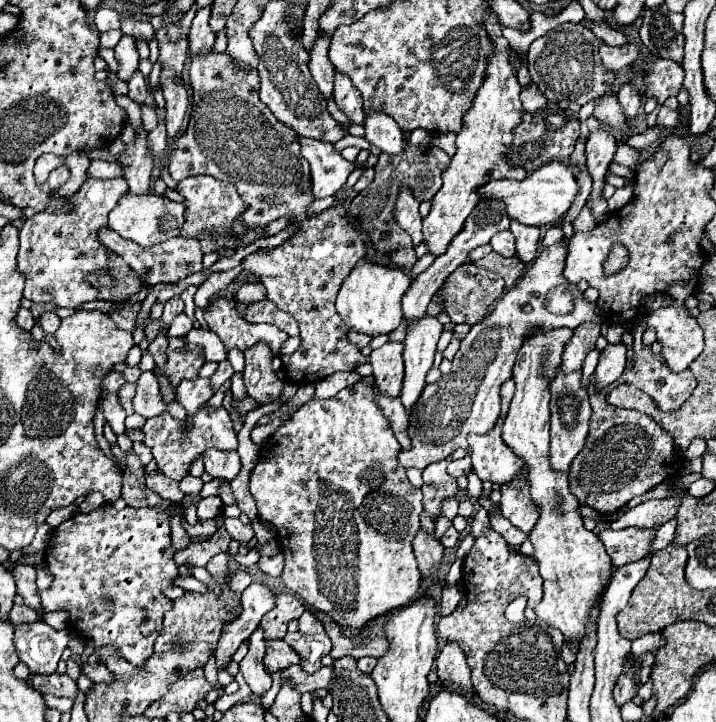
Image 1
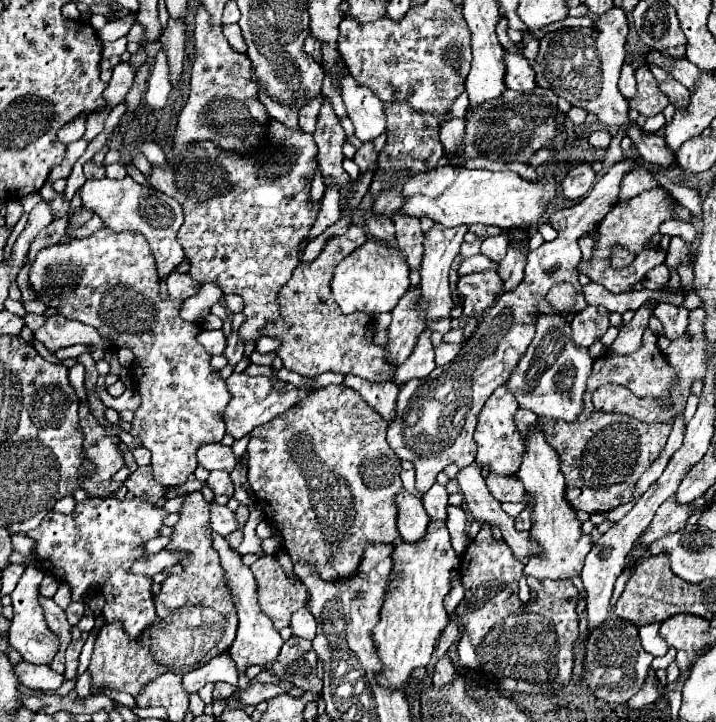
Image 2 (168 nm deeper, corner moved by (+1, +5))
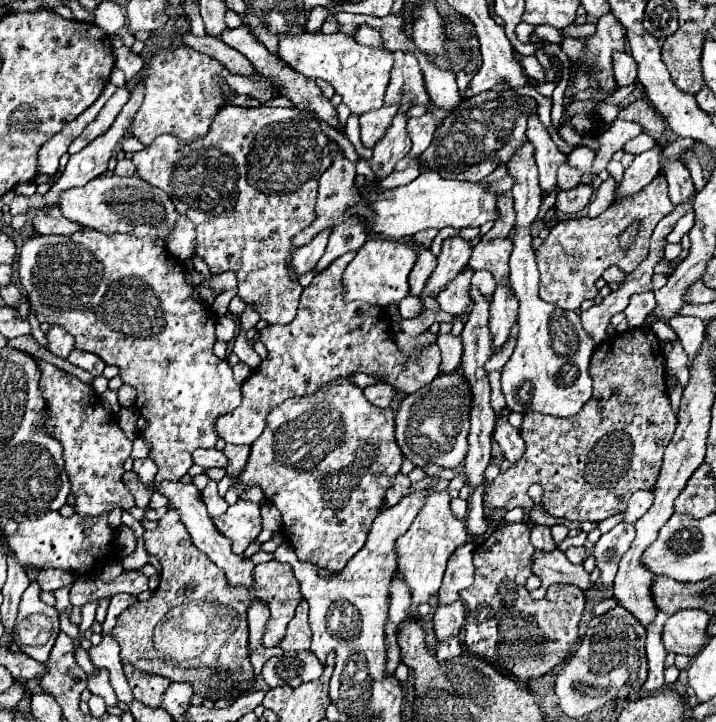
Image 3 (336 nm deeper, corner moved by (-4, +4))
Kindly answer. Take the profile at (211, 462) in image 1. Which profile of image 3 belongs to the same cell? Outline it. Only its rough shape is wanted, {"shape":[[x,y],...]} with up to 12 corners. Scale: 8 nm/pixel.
{"shape":[[199,448],[193,462],[203,468],[225,468],[229,460],[217,448]]}

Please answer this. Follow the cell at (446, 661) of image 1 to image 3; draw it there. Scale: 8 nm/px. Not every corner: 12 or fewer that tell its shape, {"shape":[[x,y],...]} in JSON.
{"shape":[[463,602],[437,606],[437,640],[457,636],[465,624]]}

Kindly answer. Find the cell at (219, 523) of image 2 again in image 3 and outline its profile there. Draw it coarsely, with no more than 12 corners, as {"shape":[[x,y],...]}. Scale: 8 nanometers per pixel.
{"shape":[[209,480],[203,494],[211,518],[229,508],[219,496],[217,482]]}

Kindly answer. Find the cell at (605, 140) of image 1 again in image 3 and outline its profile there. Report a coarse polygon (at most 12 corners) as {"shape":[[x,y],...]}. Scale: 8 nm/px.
{"shape":[[579,182],[561,190],[555,206],[577,214],[589,204],[593,186]]}

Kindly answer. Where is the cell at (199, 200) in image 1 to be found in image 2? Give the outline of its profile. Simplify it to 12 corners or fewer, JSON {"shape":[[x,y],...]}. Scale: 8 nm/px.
{"shape":[[268,117],[248,155],[212,141],[146,179],[182,205],[198,283],[242,295],[238,335],[278,293],[320,211],[312,135]]}

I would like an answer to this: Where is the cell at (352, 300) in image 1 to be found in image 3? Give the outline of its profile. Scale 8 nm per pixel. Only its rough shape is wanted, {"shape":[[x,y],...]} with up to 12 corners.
{"shape":[[367,240],[343,272],[347,302],[379,308],[409,294],[417,252]]}

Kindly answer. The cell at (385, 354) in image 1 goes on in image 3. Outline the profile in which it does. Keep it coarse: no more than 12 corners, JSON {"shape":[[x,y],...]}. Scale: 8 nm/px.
{"shape":[[461,236],[447,238],[437,268],[421,300],[439,290],[467,266],[471,248]]}

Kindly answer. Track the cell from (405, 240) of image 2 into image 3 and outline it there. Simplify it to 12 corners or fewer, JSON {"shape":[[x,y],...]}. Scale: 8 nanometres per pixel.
{"shape":[[409,244],[417,250],[417,262],[409,274],[411,294],[419,296],[435,270],[437,258],[429,248]]}

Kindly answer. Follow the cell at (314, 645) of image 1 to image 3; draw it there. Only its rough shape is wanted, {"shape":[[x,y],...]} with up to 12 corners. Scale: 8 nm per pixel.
{"shape":[[311,650],[273,656],[263,680],[299,686],[317,680],[323,666]]}

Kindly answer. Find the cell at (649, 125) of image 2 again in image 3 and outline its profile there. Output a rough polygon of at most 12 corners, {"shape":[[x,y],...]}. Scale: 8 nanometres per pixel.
{"shape":[[647,132],[623,146],[625,152],[641,154],[655,146],[655,138]]}

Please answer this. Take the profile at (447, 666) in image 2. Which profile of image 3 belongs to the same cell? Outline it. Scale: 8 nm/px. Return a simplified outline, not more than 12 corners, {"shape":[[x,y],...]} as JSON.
{"shape":[[459,638],[437,642],[439,662],[449,662],[463,652]]}

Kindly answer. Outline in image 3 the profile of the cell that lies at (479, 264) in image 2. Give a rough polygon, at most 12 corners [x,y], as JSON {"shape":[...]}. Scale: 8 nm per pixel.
{"shape":[[469,266],[437,296],[443,312],[463,316],[469,310]]}

